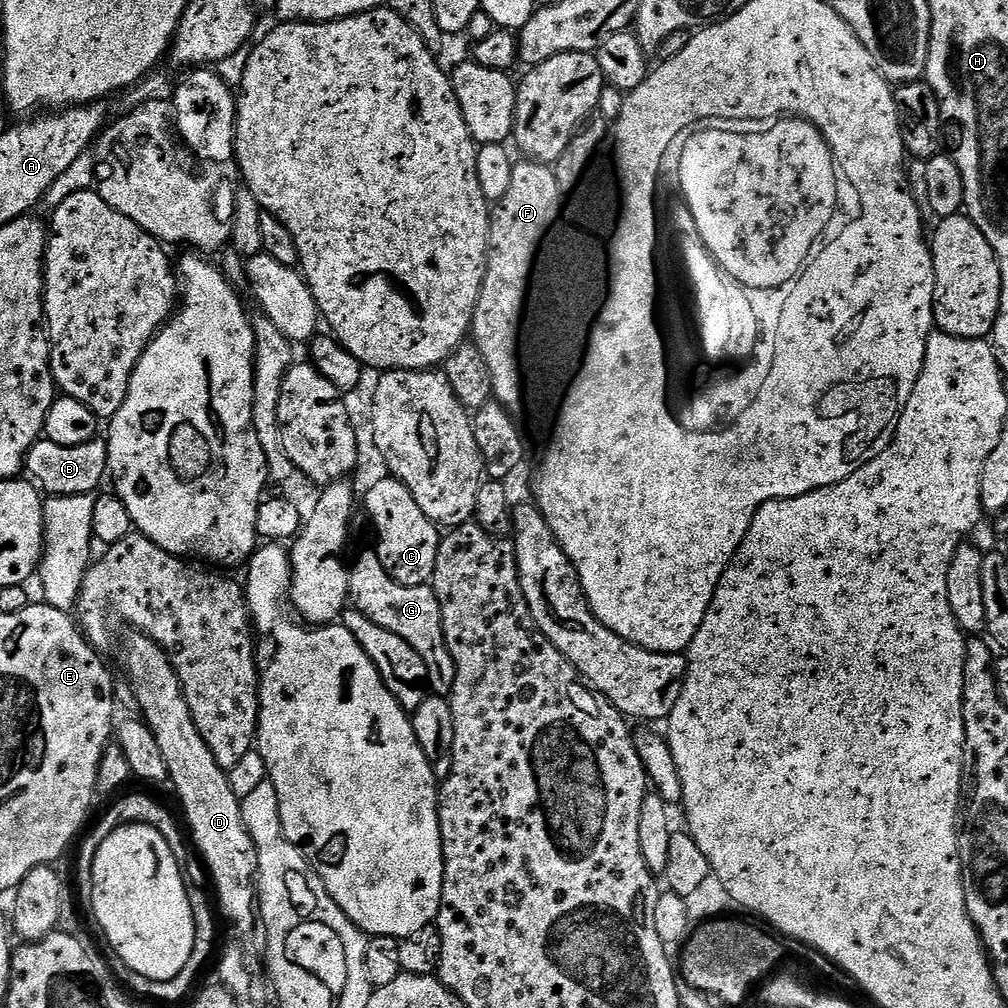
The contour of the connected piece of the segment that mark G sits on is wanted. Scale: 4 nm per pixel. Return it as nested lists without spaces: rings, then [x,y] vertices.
[[[368,550],[357,558],[356,565],[351,565],[348,594],[355,611],[370,618],[370,622],[398,634],[398,638],[406,638],[406,642],[410,642],[410,646],[422,654],[422,662],[426,662],[429,689],[437,696],[451,697],[454,690],[454,658],[450,658],[450,650],[446,646],[442,614],[432,587],[428,584],[402,586],[394,582],[394,578],[386,574],[376,551]]]

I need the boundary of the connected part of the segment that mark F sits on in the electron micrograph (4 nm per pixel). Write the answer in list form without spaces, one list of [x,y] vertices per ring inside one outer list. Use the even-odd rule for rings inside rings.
[[[524,158],[521,161],[514,163],[510,186],[506,194],[495,201],[490,212],[486,274],[470,329],[471,343],[482,350],[482,358],[486,358],[486,366],[490,369],[492,395],[509,410],[519,409],[522,404],[522,321],[532,265],[536,263],[540,245],[562,215],[562,193],[555,171],[534,160]]]

